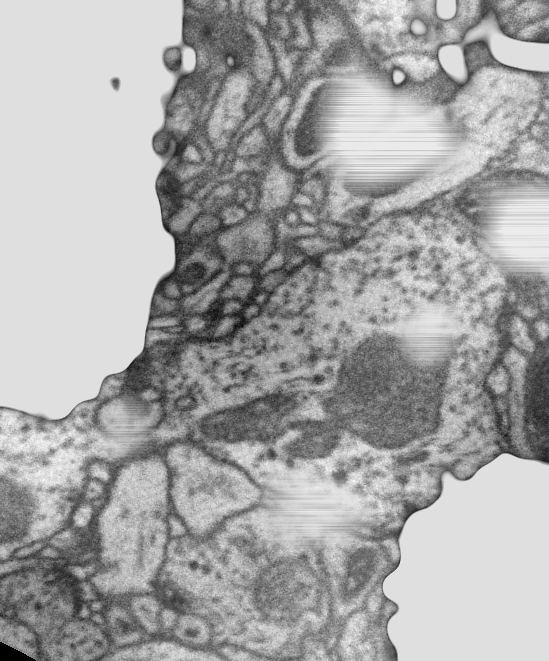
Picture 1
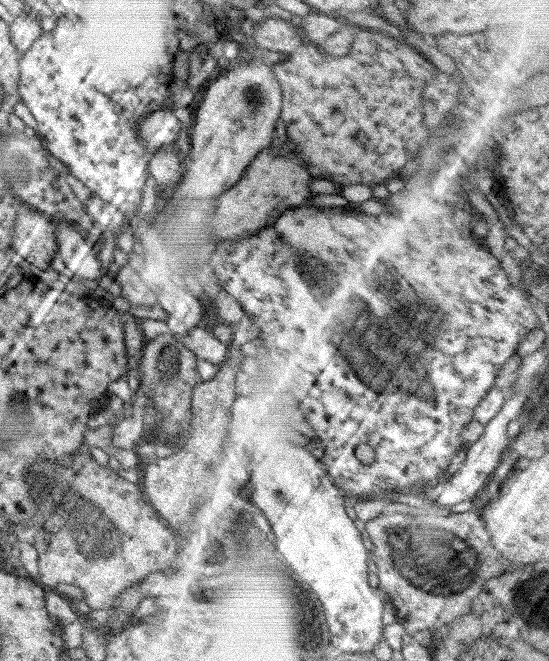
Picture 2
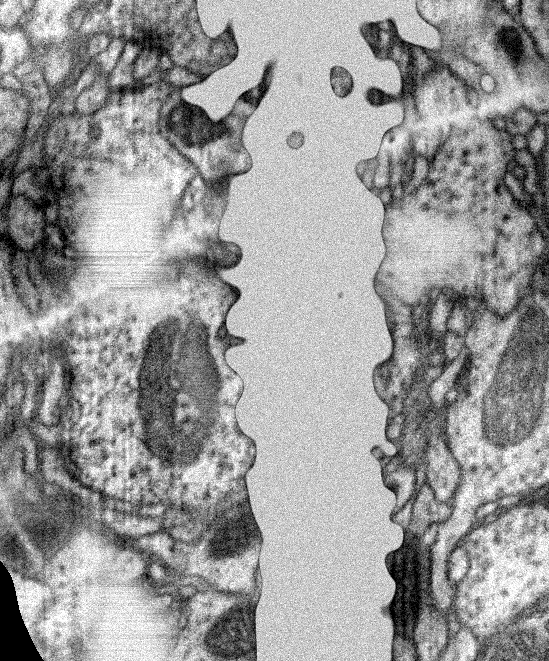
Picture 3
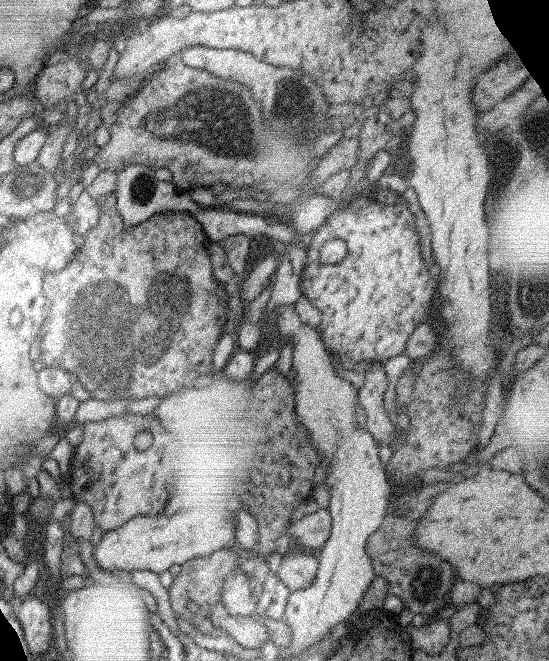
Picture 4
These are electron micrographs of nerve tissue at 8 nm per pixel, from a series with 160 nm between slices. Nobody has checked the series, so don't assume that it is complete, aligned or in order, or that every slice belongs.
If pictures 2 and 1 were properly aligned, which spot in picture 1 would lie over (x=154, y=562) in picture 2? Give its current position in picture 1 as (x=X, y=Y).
(x=286, y=78)

